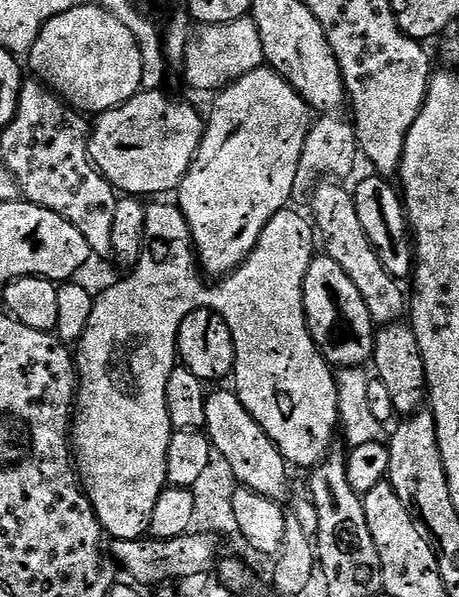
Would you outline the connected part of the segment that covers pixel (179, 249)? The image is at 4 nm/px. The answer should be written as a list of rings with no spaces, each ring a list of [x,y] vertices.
[[[164,202],[149,203],[145,210],[145,234],[144,244],[141,246],[141,256],[134,267],[126,275],[120,278],[116,285],[107,285],[105,292],[101,296],[97,295],[92,302],[92,313],[90,322],[86,326],[84,336],[78,341],[78,349],[74,356],[76,365],[76,375],[78,377],[78,387],[74,401],[74,419],[70,425],[70,444],[74,449],[74,464],[78,469],[81,485],[84,493],[88,496],[88,501],[92,504],[94,514],[98,514],[98,522],[103,528],[106,526],[106,516],[108,516],[108,504],[112,498],[112,528],[107,533],[112,540],[139,540],[149,531],[152,515],[154,514],[154,502],[163,494],[168,484],[166,474],[166,450],[170,446],[170,438],[173,434],[173,427],[168,423],[168,411],[166,410],[166,382],[170,374],[178,366],[178,353],[176,351],[176,336],[180,333],[180,323],[185,320],[190,312],[199,308],[208,308],[212,312],[217,312],[230,326],[230,334],[234,338],[236,347],[236,367],[234,369],[234,391],[236,397],[241,400],[243,406],[253,416],[254,421],[273,440],[274,446],[283,454],[289,465],[297,464],[300,468],[311,470],[328,455],[333,447],[332,439],[337,439],[338,425],[340,423],[340,411],[338,410],[338,390],[336,389],[336,378],[333,369],[327,360],[316,348],[316,343],[312,341],[312,335],[306,322],[304,313],[304,283],[306,282],[306,270],[310,266],[314,253],[318,248],[318,236],[314,231],[314,224],[307,215],[293,210],[285,210],[274,214],[270,222],[262,230],[254,250],[248,255],[248,259],[239,268],[228,273],[227,276],[217,279],[208,285],[205,273],[202,271],[197,259],[196,250],[192,247],[192,235],[190,226],[186,218],[180,213],[179,207],[175,203],[160,204]]]

